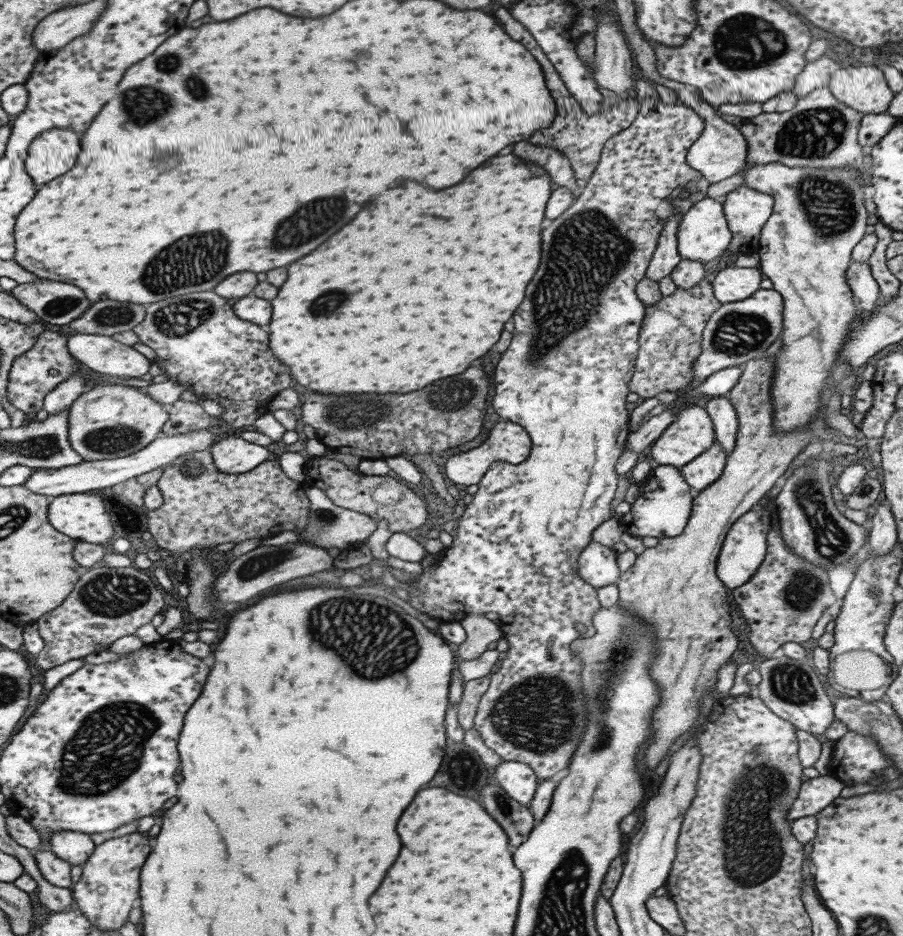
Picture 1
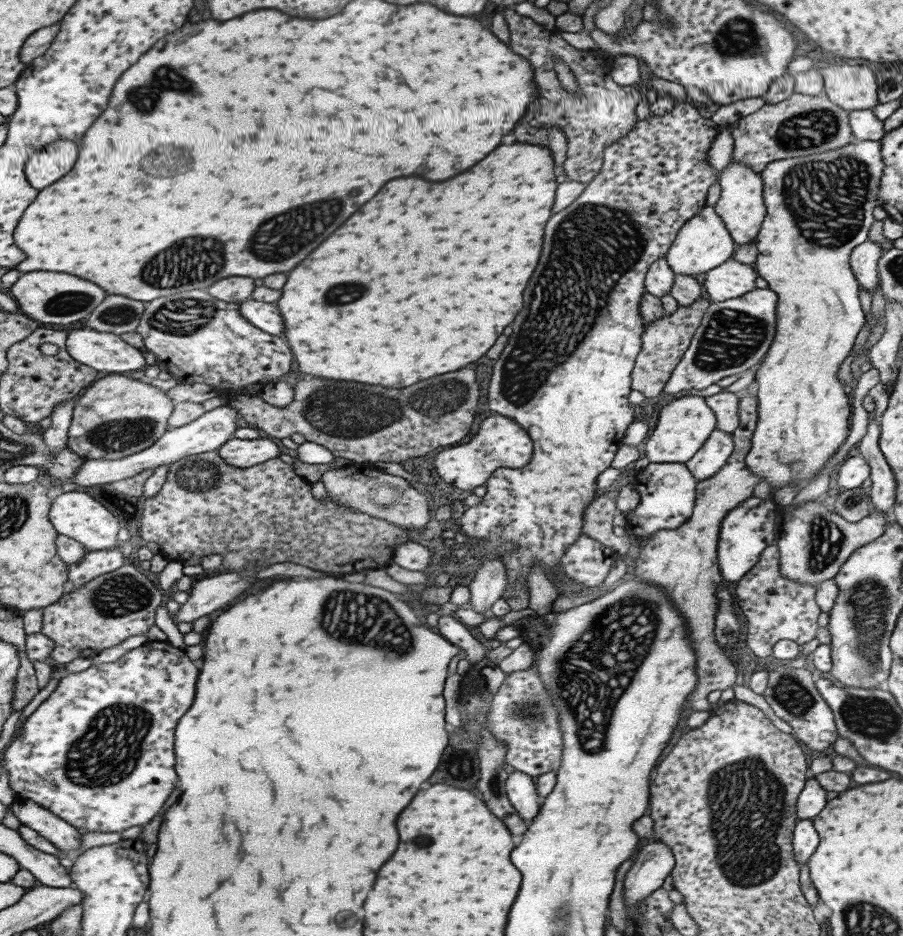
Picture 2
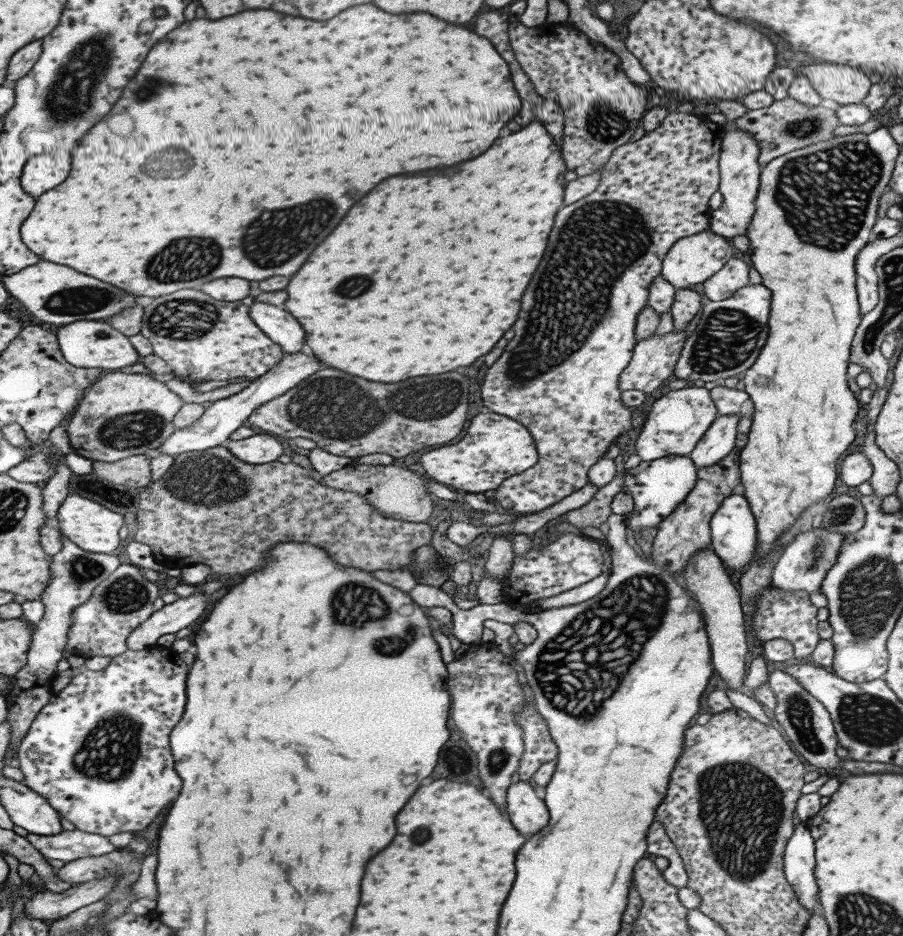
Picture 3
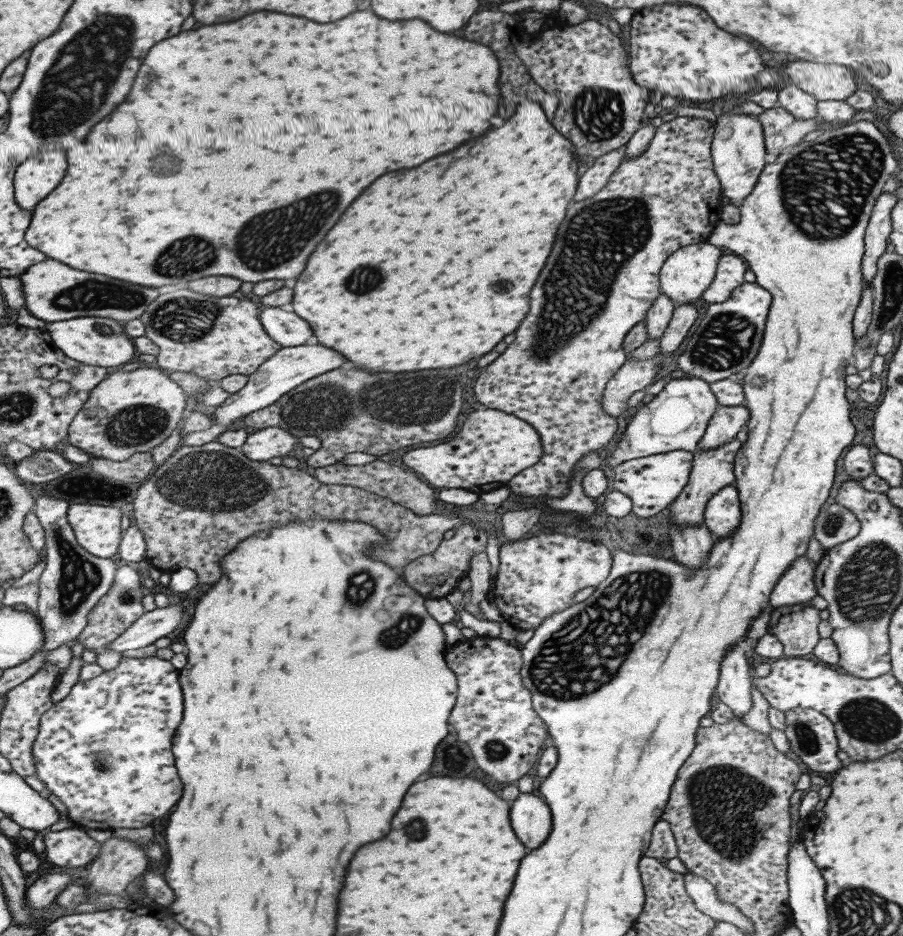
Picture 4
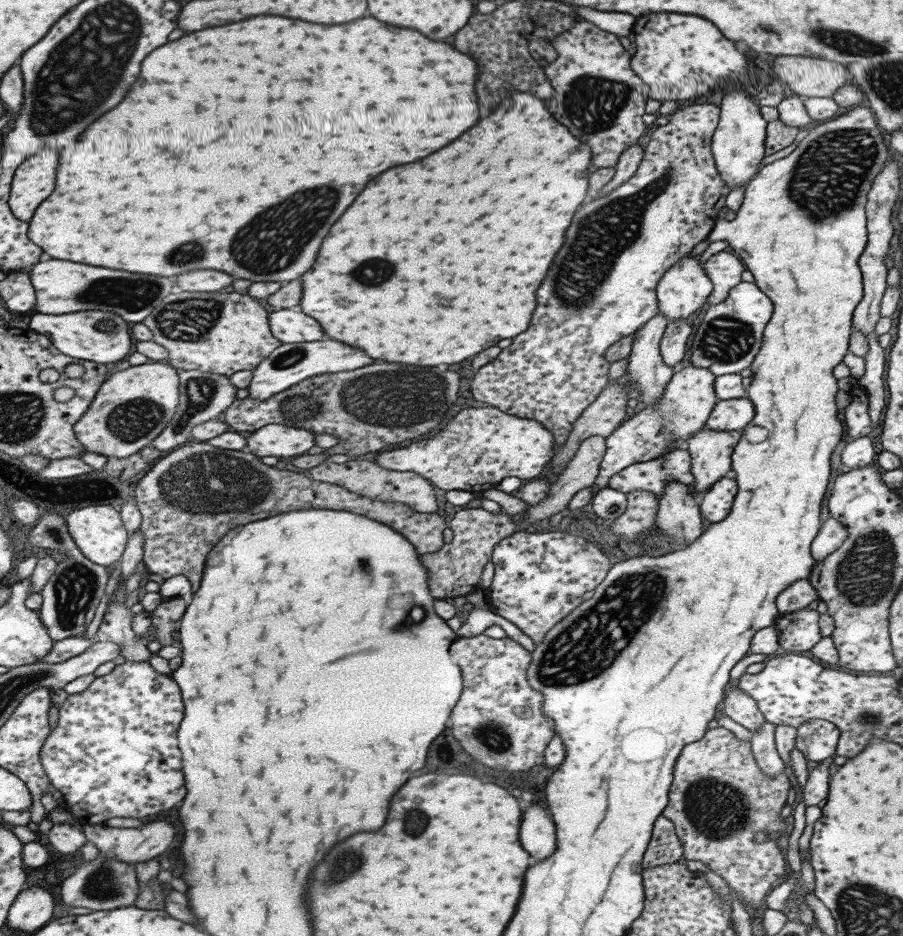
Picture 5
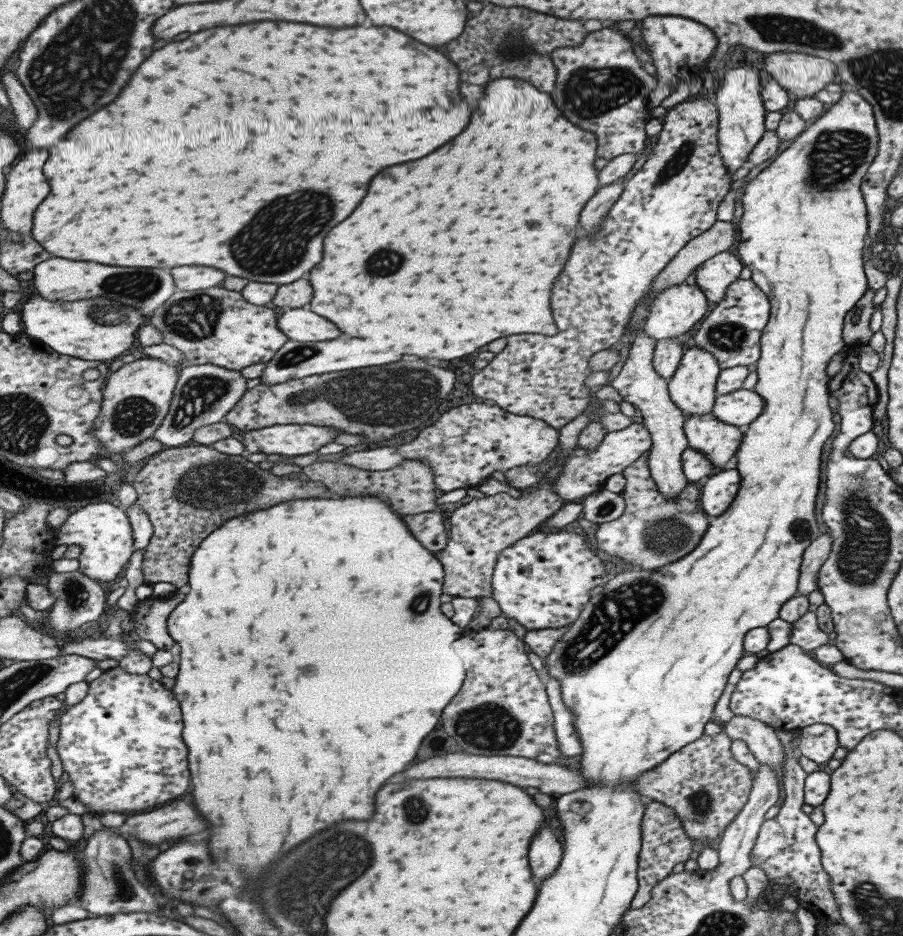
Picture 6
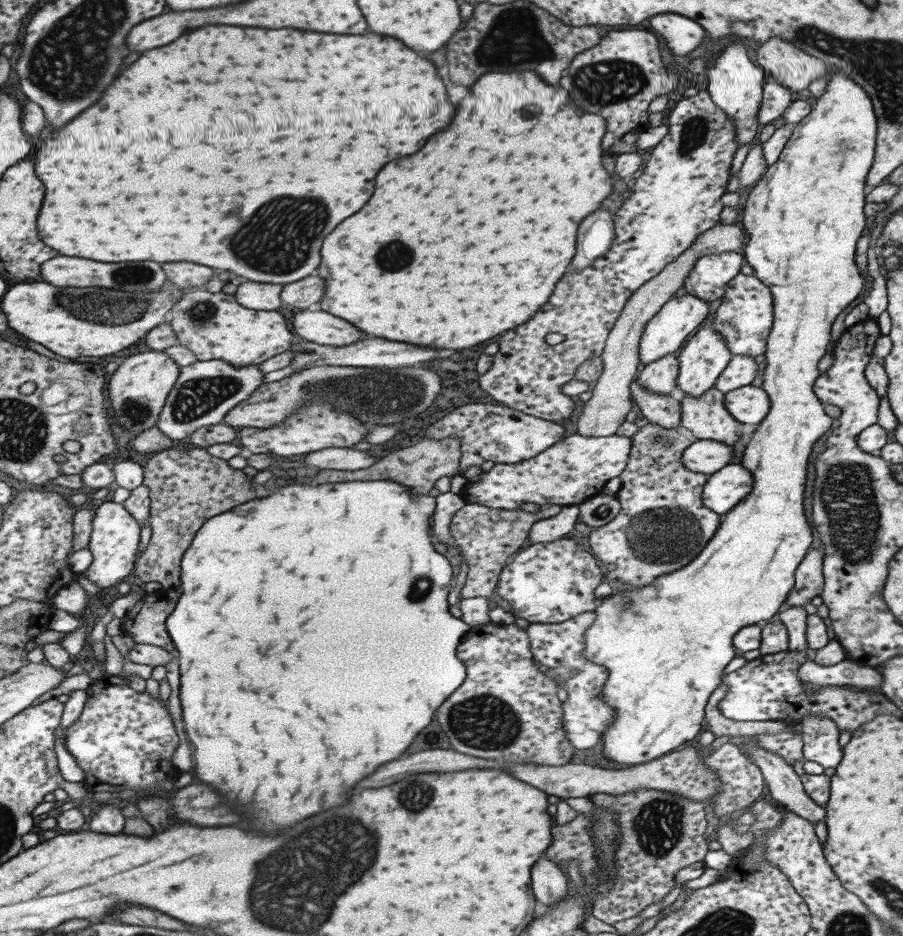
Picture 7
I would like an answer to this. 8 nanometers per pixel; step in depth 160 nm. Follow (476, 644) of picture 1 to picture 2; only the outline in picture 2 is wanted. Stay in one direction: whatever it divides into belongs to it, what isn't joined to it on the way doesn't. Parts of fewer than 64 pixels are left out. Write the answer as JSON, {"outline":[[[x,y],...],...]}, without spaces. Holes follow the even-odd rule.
{"outline":[[[497,556],[485,559],[467,586],[471,608],[478,613],[485,612],[502,596],[503,589],[507,586],[505,583],[507,583],[507,573],[502,558]]]}

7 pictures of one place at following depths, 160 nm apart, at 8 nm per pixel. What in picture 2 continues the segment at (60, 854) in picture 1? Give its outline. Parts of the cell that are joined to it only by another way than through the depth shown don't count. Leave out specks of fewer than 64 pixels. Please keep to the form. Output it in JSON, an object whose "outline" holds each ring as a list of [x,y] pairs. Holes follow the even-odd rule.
{"outline":[[[14,800],[9,807],[20,824],[48,840],[63,856],[73,858],[79,854],[81,834],[77,833],[74,826],[48,809],[41,808],[41,805],[36,805],[32,800]]]}

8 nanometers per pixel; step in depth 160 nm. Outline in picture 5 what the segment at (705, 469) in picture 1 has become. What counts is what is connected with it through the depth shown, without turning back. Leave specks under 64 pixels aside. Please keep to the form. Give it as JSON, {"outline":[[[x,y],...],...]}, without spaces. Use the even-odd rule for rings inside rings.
{"outline":[[[748,397],[718,400],[703,428],[712,431],[741,431],[749,426],[753,415],[754,406]]]}

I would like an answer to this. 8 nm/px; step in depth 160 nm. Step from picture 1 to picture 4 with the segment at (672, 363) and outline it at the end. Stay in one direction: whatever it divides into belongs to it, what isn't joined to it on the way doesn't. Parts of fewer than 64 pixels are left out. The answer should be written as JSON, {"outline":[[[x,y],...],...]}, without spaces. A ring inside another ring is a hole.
{"outline":[[[659,350],[651,358],[626,360],[603,389],[600,402],[602,411],[609,416],[621,416],[626,410],[629,396],[653,383],[655,368],[661,364],[664,355],[667,354]]]}

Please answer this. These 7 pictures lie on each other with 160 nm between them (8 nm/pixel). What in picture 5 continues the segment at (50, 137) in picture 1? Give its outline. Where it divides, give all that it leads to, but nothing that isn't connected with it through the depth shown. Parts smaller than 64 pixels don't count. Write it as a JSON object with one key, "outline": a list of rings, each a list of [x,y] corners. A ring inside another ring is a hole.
{"outline":[[[41,150],[26,158],[14,171],[8,192],[11,214],[27,222],[33,210],[53,190],[57,168],[57,154],[53,150]]]}

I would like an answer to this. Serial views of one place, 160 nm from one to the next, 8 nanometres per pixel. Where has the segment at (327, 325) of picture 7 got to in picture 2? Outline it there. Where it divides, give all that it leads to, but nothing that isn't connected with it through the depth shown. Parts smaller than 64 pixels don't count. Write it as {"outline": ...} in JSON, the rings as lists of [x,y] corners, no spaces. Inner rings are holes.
{"outline":[[[247,300],[239,306],[241,316],[251,322],[255,328],[272,334],[273,336],[283,336],[283,324],[281,324],[281,314],[273,304],[267,302],[255,302],[255,300]]]}

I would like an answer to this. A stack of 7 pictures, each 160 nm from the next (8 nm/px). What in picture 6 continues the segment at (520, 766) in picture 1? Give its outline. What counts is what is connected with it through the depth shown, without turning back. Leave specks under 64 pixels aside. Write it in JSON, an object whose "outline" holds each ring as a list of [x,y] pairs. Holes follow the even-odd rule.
{"outline":[[[545,826],[541,828],[529,844],[529,868],[537,882],[551,876],[553,870],[559,866],[562,849],[551,830]]]}

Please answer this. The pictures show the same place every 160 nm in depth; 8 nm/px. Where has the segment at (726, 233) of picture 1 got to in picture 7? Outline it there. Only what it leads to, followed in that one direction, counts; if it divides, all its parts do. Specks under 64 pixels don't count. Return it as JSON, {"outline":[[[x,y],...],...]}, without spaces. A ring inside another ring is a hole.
{"outline":[[[685,294],[679,297],[671,297],[661,308],[644,324],[637,347],[638,363],[641,366],[645,366],[650,362],[655,362],[666,356],[666,354],[673,353],[681,342],[685,342],[687,334],[695,332],[699,327],[699,324],[705,320],[705,316],[709,315],[710,304]]]}

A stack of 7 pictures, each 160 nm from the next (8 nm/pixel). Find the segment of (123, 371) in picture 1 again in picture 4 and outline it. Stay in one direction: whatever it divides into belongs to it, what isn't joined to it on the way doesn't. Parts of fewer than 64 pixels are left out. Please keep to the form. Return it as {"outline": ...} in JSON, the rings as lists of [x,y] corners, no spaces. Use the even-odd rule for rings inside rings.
{"outline":[[[86,316],[45,323],[43,329],[65,357],[86,365],[111,368],[129,362],[133,356],[131,338],[127,338],[124,327],[119,324],[122,323],[108,318]]]}

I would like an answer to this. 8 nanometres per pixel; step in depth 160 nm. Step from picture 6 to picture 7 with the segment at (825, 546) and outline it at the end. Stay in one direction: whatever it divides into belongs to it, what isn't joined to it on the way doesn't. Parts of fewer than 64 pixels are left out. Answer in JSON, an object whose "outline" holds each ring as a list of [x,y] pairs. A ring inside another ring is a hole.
{"outline":[[[809,549],[794,570],[794,585],[787,593],[786,600],[782,602],[780,611],[791,606],[803,606],[813,596],[821,594],[822,560],[823,551],[821,549]]]}

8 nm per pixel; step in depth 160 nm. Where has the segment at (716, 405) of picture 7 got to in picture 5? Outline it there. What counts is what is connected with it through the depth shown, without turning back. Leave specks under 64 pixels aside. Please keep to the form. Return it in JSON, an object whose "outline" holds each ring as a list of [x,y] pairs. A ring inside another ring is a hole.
{"outline":[[[702,428],[686,440],[695,492],[707,491],[715,482],[731,475],[730,456],[741,439],[741,431]]]}

